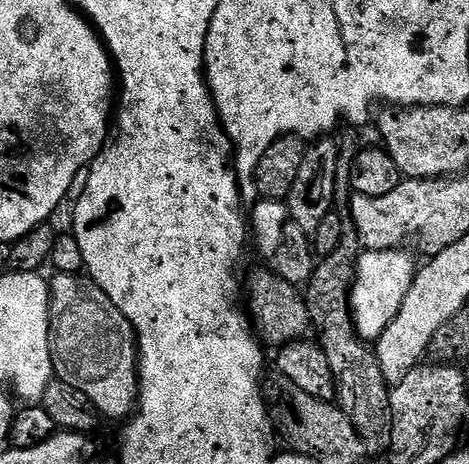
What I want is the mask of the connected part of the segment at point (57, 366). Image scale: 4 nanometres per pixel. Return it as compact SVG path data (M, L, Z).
M57 273L51 279L48 315L48 339L55 377L86 392L101 415L109 414L112 418L120 418L119 420L127 419L135 411L140 392L138 339L130 320L122 314L114 300L110 300L110 296L106 296L106 292L102 292L102 288L98 288L98 284L83 273Z

